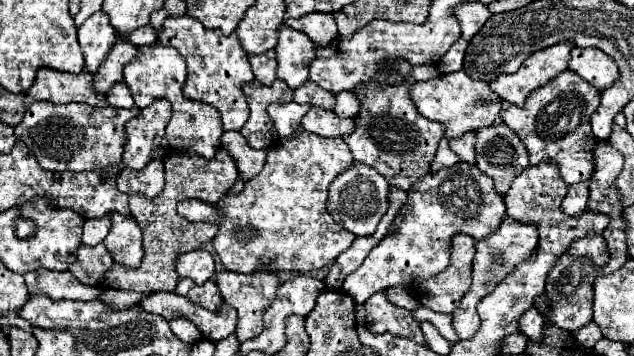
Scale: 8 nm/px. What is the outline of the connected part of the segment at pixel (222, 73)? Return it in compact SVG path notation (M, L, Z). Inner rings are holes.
M180 16L166 18L158 36L158 44L174 46L188 64L188 78L182 88L184 96L190 100L200 100L216 106L220 112L224 130L240 130L248 120L248 102L240 90L244 82L252 82L254 74L250 70L250 62L246 52L240 46L236 34L222 34L220 30L204 28L196 18Z

